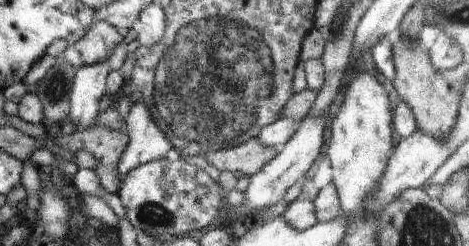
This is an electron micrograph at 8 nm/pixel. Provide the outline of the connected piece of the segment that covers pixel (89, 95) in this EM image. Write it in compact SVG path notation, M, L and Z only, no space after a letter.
M121 43L114 45L106 60L102 62L80 67L73 78L71 93L70 93L70 110L68 117L71 117L71 122L75 129L87 129L94 123L96 115L99 113L99 103L101 97L106 94L106 77L111 71L119 72L128 53L126 52L126 44Z

